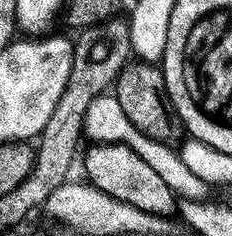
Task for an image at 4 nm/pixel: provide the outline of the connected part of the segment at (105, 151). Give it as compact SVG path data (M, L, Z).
M100 143L89 148L90 176L88 182L91 187L108 193L108 197L116 197L116 201L136 205L136 209L144 213L152 213L155 220L170 219L179 214L180 199L174 196L170 183L163 172L157 167L148 165L144 157L136 157L132 149L123 143Z

